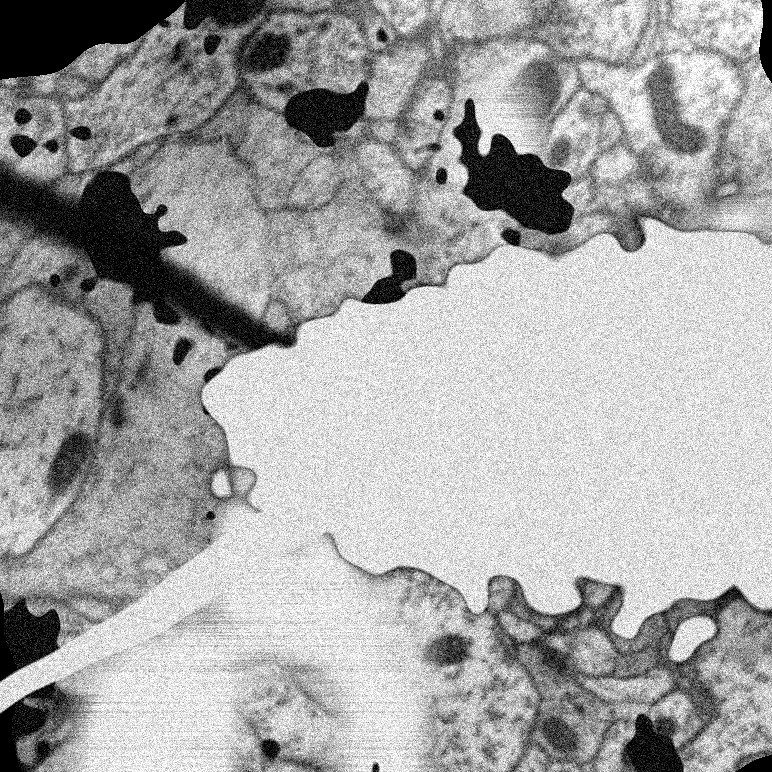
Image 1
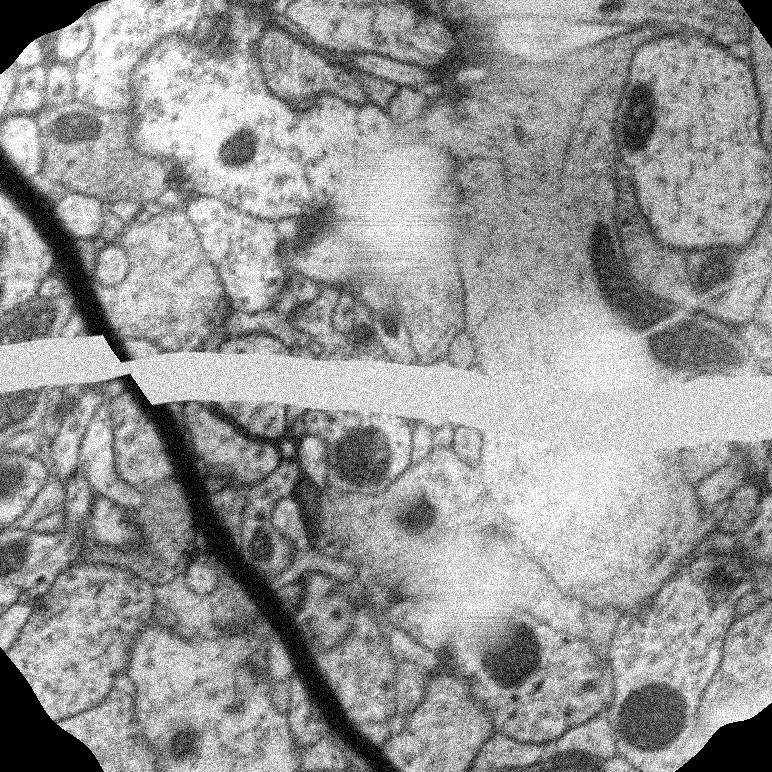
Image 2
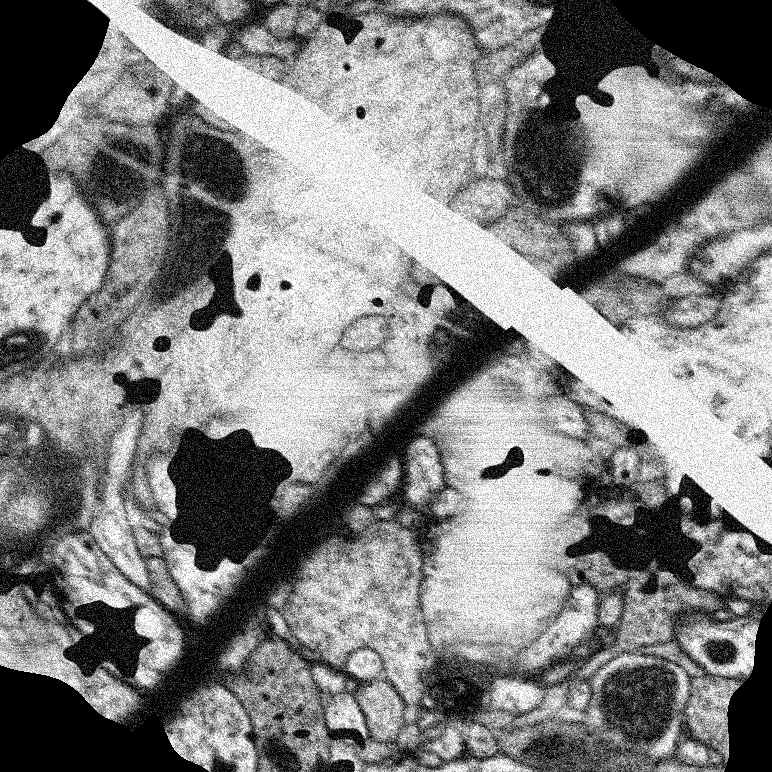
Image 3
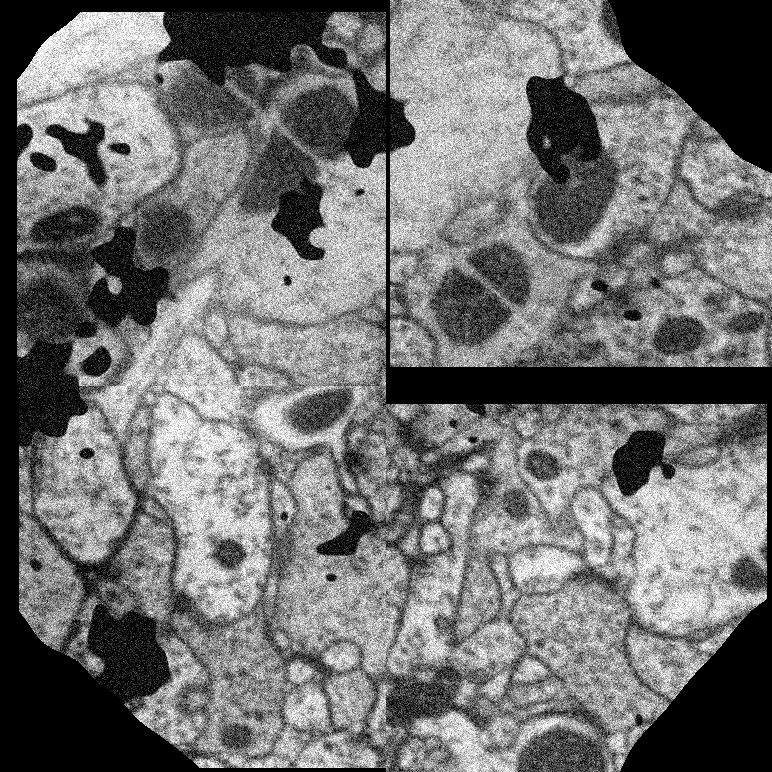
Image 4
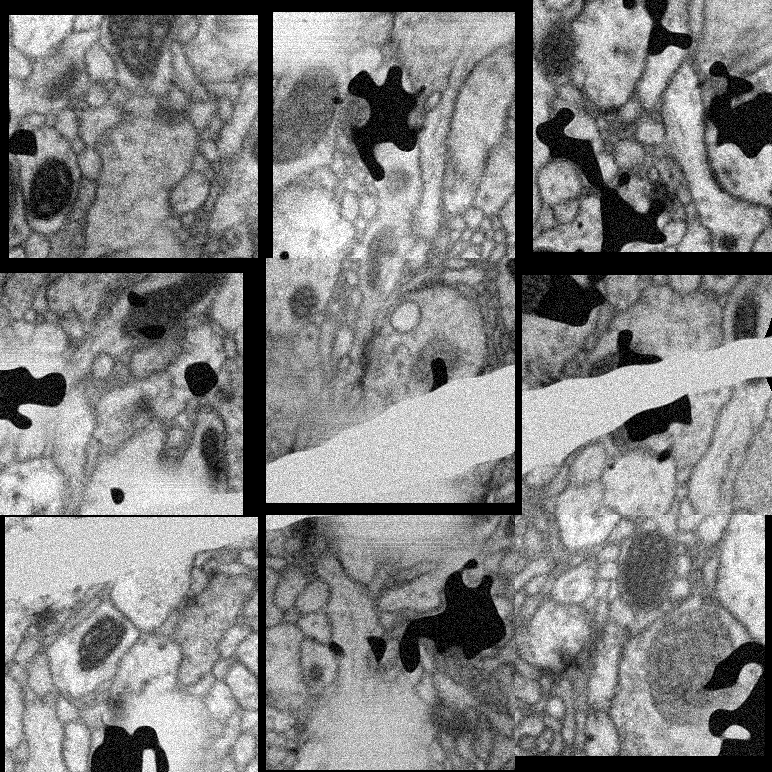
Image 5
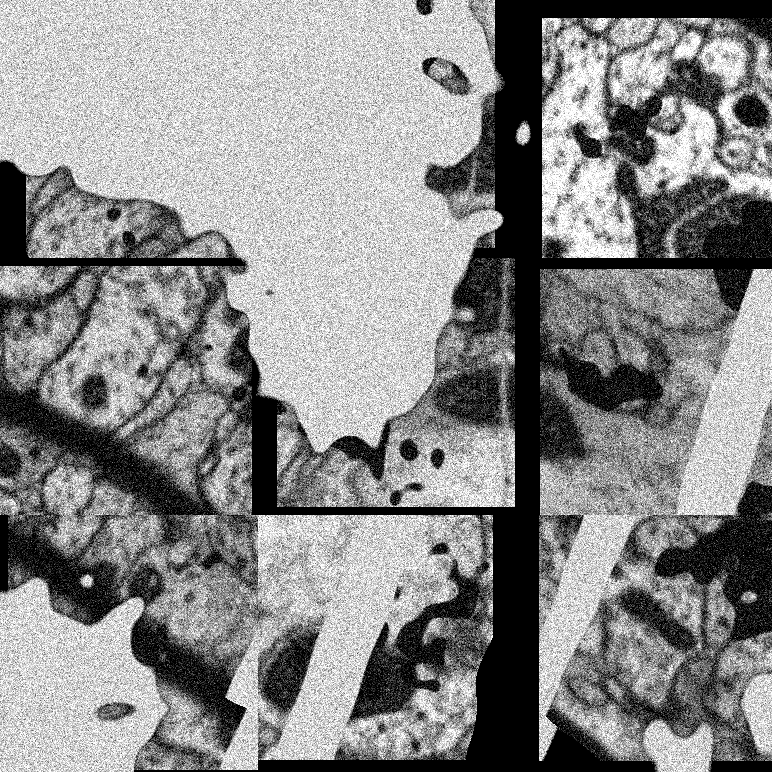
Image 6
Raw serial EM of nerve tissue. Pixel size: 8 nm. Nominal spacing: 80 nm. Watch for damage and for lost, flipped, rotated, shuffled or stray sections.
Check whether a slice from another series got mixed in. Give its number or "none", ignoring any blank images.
5

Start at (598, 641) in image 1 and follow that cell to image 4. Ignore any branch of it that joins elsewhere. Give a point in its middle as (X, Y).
(305, 709)

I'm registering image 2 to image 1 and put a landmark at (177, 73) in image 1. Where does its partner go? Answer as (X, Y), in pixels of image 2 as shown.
(673, 632)

